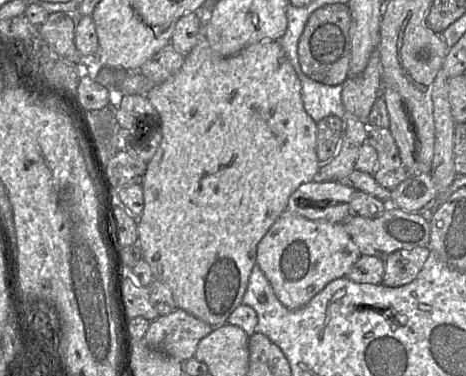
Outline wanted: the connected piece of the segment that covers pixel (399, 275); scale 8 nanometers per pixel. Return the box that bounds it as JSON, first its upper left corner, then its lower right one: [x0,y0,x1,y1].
[382,247,429,288]

